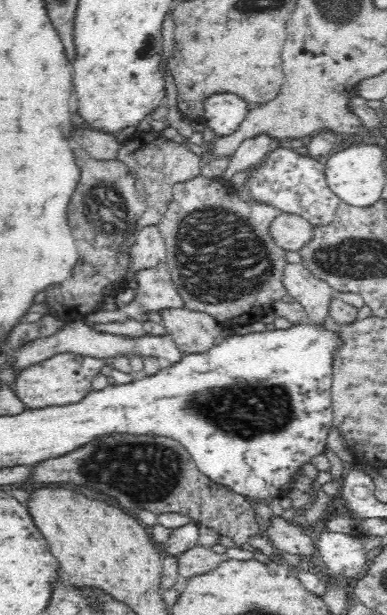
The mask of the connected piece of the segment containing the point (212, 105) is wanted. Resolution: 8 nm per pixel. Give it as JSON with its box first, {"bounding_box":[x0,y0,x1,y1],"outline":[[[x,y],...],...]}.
{"bounding_box":[199,94,248,137],"outline":[[[212,94],[203,100],[199,119],[212,130],[214,137],[228,136],[238,130],[248,112],[247,108],[248,102],[234,94]]]}

